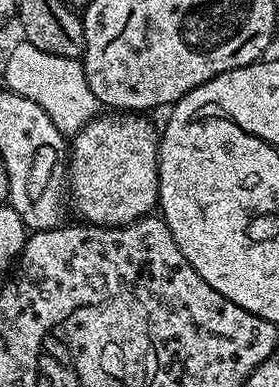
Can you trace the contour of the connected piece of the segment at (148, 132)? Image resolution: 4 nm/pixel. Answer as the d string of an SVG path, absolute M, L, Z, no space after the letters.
M107 112L85 124L85 128L70 139L69 206L83 217L80 219L84 223L92 226L128 226L148 217L158 207L160 131L147 118L150 117L139 112Z

